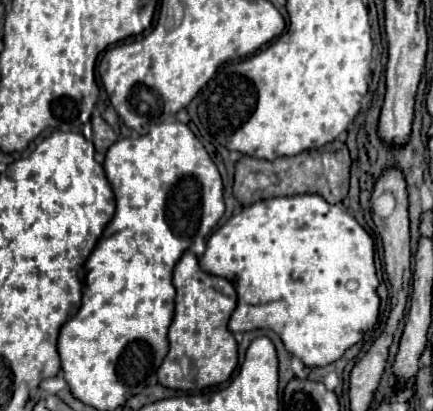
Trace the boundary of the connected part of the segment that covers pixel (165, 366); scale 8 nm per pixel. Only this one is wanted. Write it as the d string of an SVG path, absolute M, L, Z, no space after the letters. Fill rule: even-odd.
M184 251L174 267L174 287L176 287L176 309L174 319L168 329L170 349L158 369L158 381L164 387L180 391L202 391L226 383L238 365L236 339L228 331L228 319L236 307L236 289L224 279L210 275L200 269L198 257L192 251ZM188 357L192 371L184 371L180 359Z

